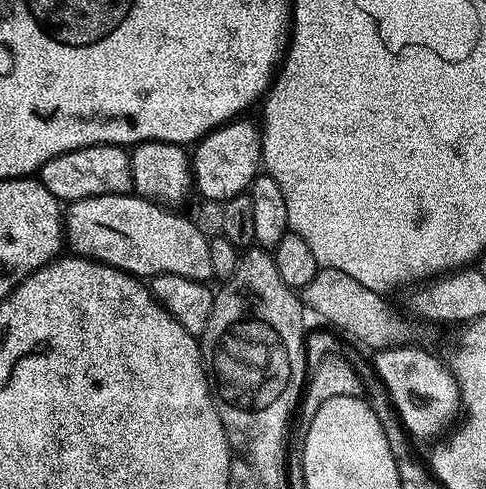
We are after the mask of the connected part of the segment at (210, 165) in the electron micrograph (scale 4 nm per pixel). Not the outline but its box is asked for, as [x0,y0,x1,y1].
[192,118,262,202]

